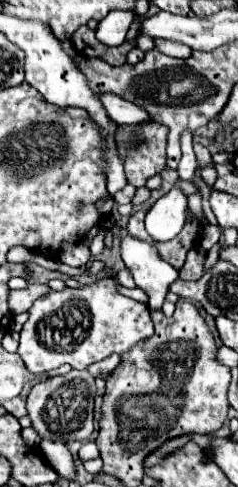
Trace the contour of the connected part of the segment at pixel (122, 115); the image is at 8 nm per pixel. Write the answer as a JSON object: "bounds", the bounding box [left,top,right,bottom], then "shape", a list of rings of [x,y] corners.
{"bounds":[99,93,149,125],"shape":[[[101,93],[99,97],[101,97],[101,103],[105,105],[105,111],[109,113],[109,117],[119,125],[149,121],[149,115],[143,109],[139,109],[137,105],[125,101],[113,93]]]}

